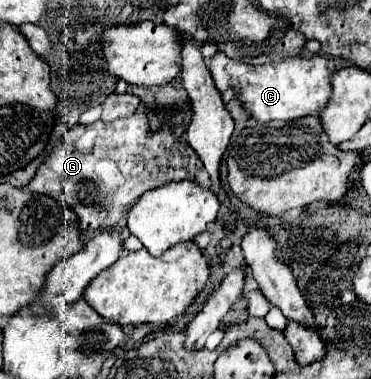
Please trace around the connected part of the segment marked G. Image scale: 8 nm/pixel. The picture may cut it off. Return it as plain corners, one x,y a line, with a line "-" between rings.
140,104
130,118
110,124
98,120
90,126
78,124
70,128
64,138
44,156
42,166
38,166
26,190
50,196
60,204
66,204
66,208
74,208
78,228
82,236
88,238
88,232
92,234
114,228
144,192
168,182
194,180
196,172
202,168
198,154
184,138
174,140
168,126
156,134
150,134
150,114
152,108

